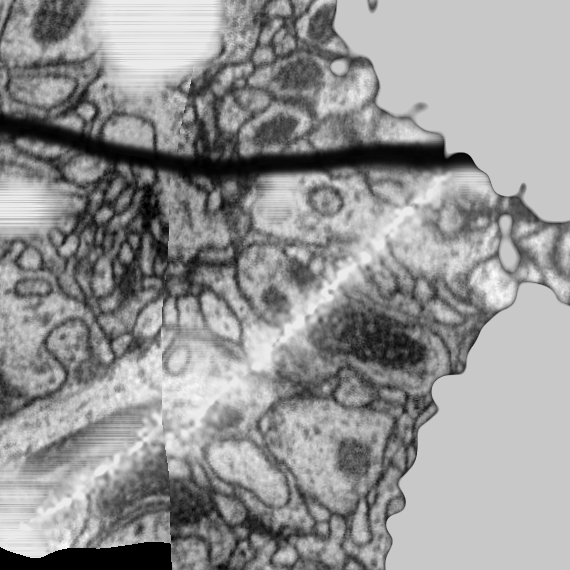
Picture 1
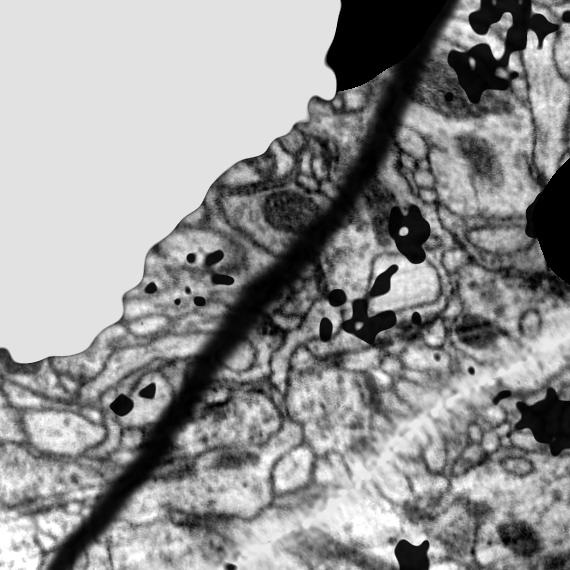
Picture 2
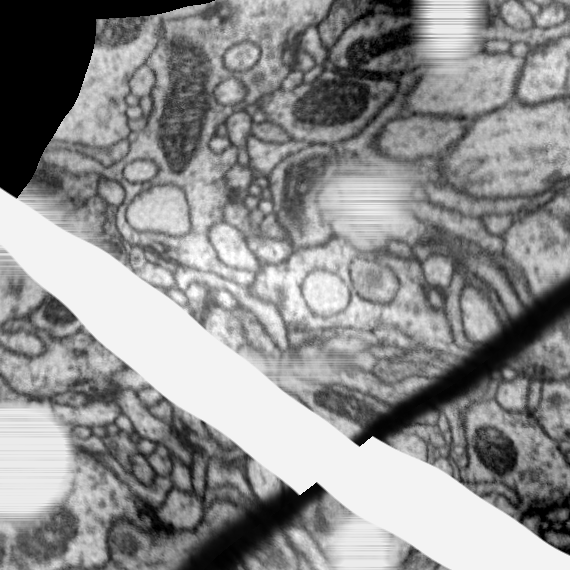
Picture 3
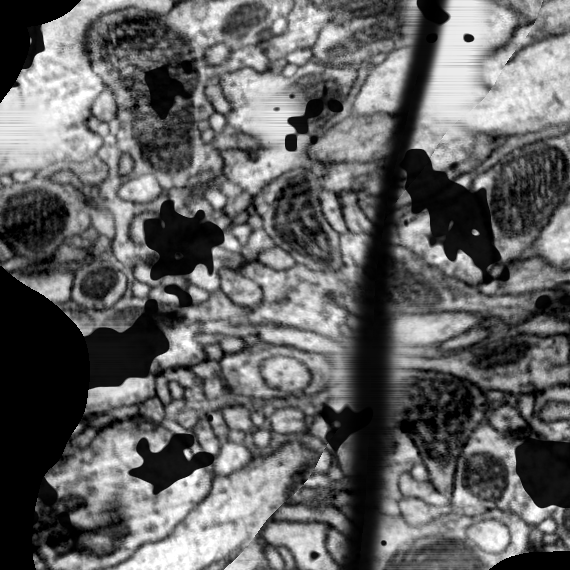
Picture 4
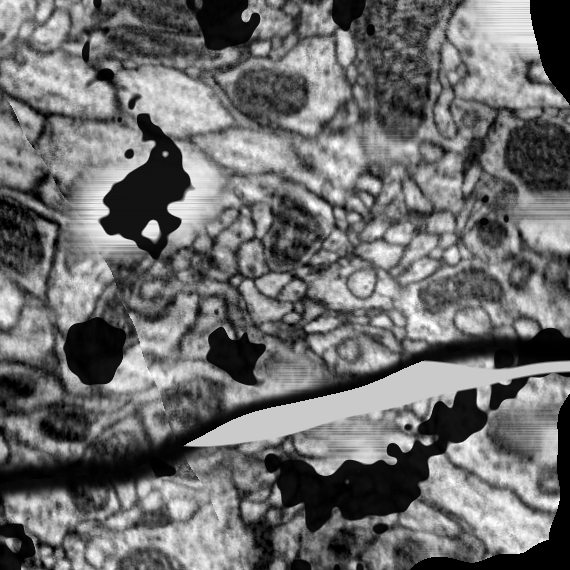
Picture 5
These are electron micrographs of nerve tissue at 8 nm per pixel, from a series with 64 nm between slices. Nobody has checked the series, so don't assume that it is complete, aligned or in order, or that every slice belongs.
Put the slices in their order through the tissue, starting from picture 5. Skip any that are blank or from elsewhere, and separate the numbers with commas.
5, 4, 3, 2, 1

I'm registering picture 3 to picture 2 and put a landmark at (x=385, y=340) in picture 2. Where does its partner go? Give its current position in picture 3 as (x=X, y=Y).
(x=178, y=265)

